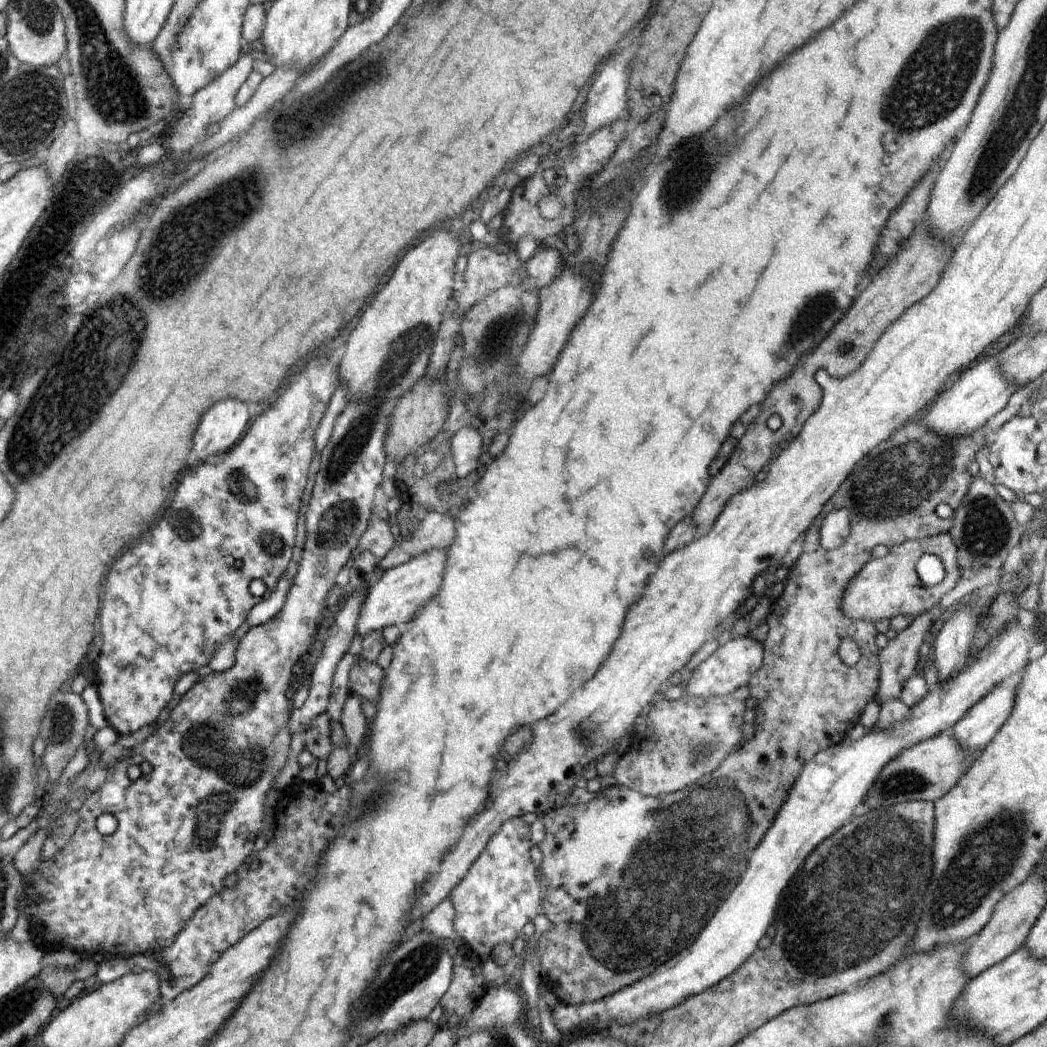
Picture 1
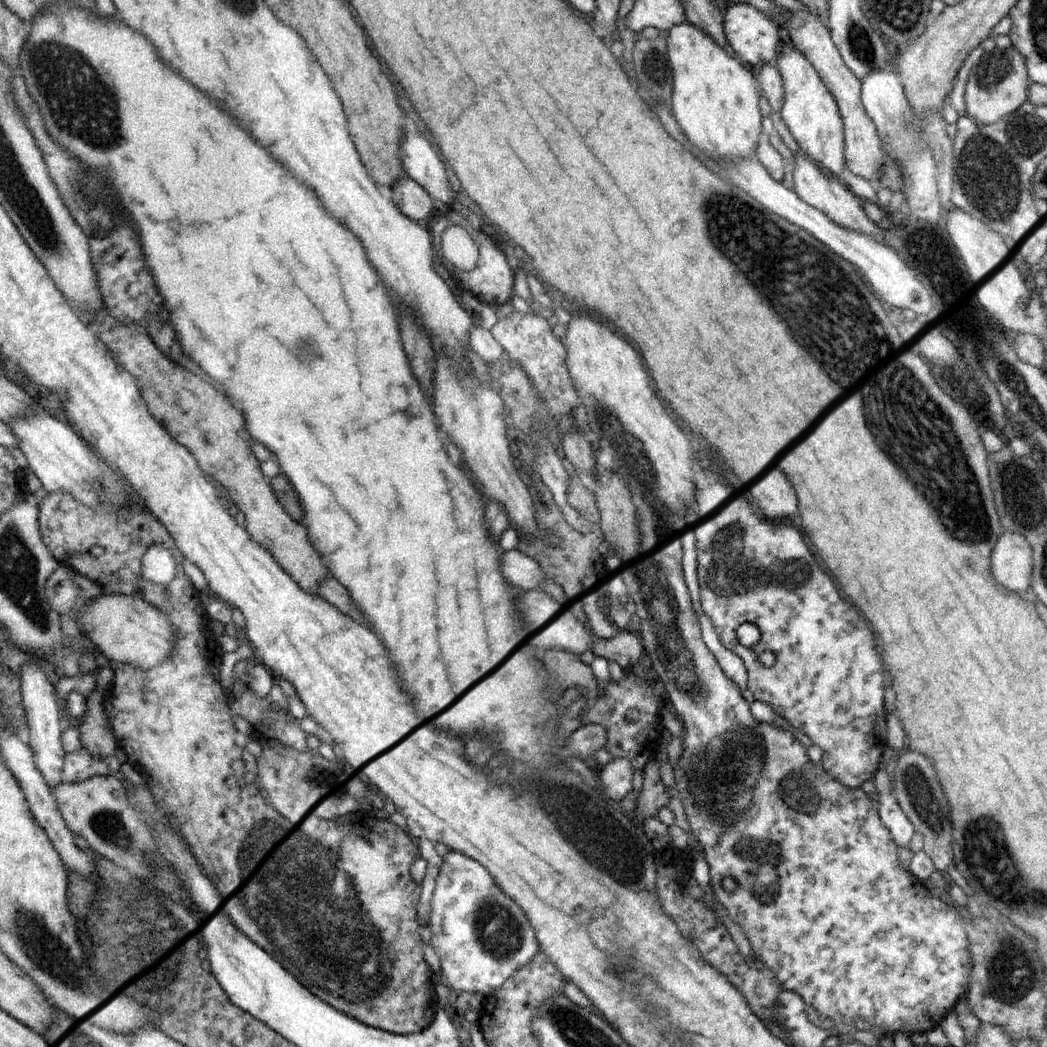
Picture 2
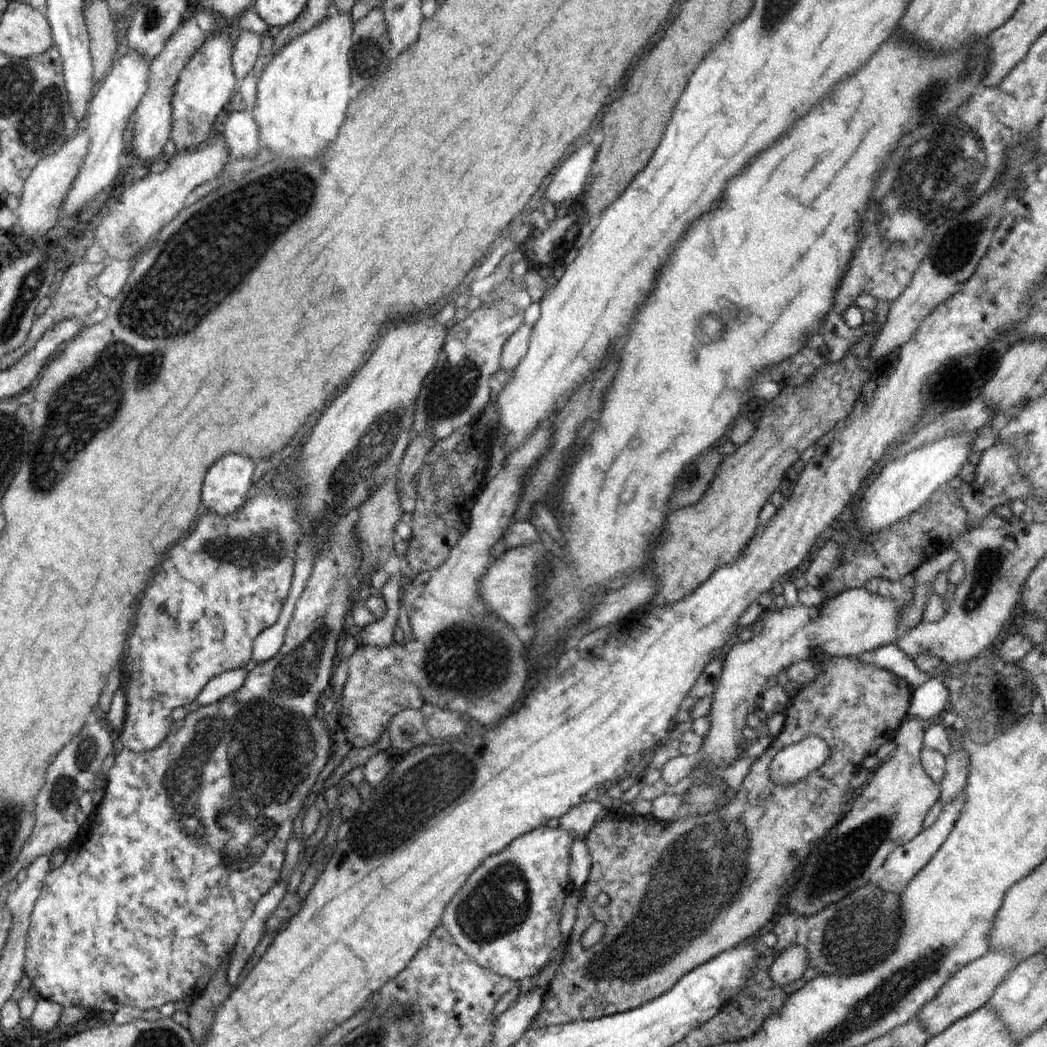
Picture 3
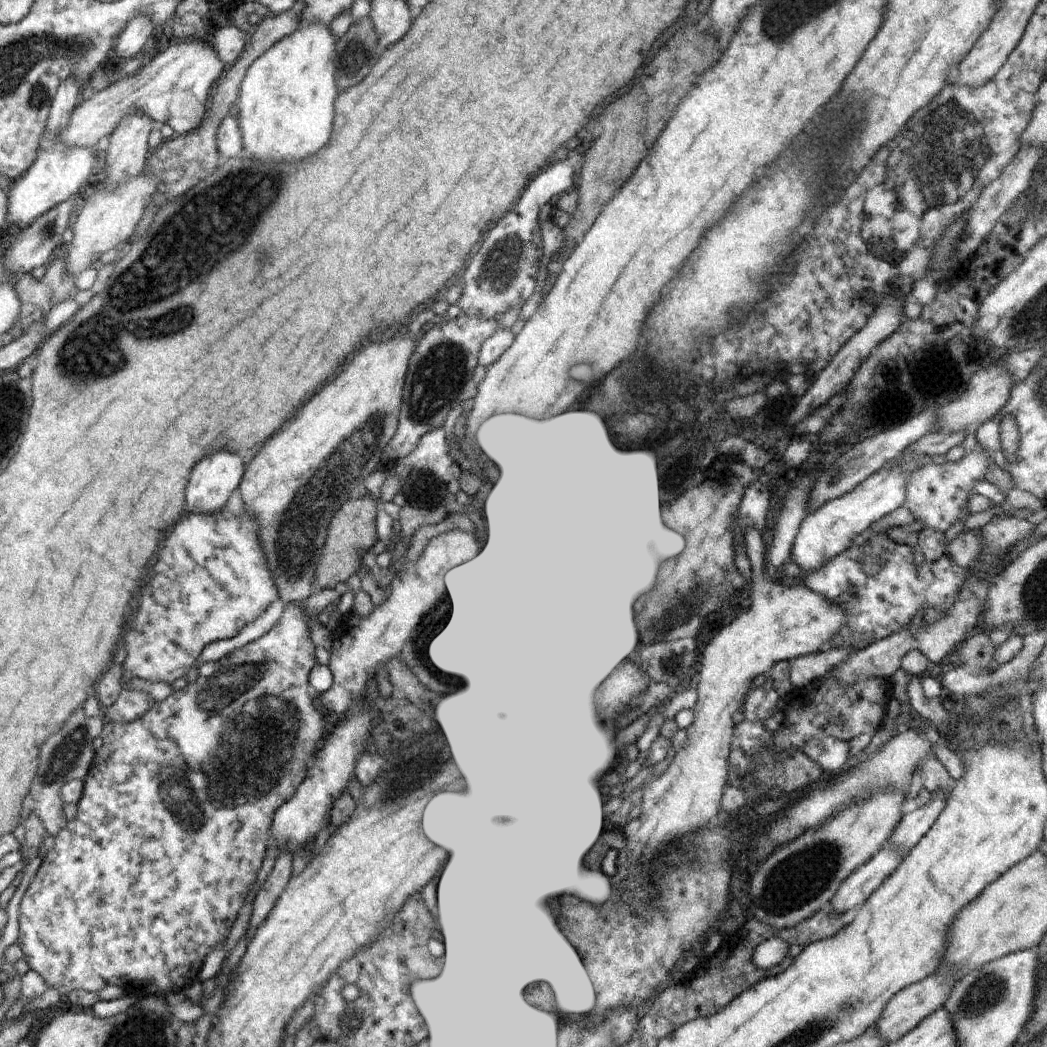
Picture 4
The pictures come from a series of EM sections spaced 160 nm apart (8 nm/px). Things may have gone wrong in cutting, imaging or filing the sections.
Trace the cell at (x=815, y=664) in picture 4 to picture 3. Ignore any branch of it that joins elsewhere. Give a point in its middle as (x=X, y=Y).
(x=889, y=657)

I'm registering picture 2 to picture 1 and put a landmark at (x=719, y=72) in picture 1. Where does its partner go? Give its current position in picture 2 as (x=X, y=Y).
(x=296, y=106)

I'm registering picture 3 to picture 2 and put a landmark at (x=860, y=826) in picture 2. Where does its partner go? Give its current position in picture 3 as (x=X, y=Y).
(x=135, y=793)

